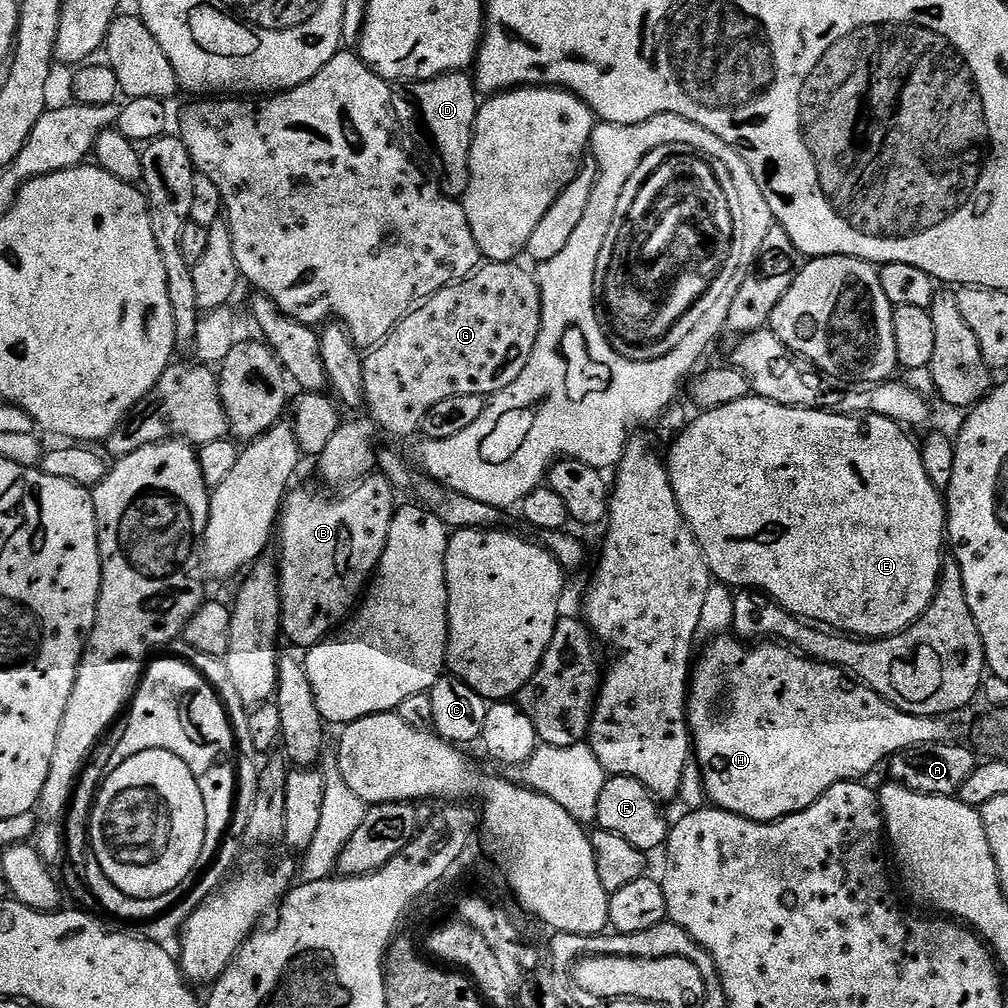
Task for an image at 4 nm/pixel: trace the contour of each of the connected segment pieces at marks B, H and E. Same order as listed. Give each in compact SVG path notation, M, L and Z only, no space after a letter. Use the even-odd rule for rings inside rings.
M379 474L365 476L355 486L349 487L347 491L337 496L340 496L337 500L327 500L326 497L319 496L318 493L311 492L308 488L300 488L297 492L295 490L289 491L284 497L284 503L280 506L278 517L278 540L280 536L280 556L278 555L278 571L280 574L280 631L285 641L288 639L290 643L297 644L301 650L313 648L315 644L320 643L333 629L343 625L349 613L357 607L358 601L363 597L376 567L380 564L382 554L386 550L386 538L390 534L390 522L392 521L392 515L396 513L398 507L398 501L396 501L398 496L393 489L392 483Z
M728 634L709 639L705 644L708 645L705 646L704 653L695 657L688 682L688 734L692 737L694 763L700 769L700 777L704 779L705 797L724 812L738 814L747 820L757 820L760 824L770 824L773 820L806 810L818 798L822 798L822 794L830 786L863 781L868 778L864 776L870 775L879 764L881 767L891 756L902 750L923 744L951 744L957 739L956 728L948 716L915 716L898 710L889 700L878 695L870 685L853 678L843 668L809 660L791 647L781 646L776 642L760 642L749 646Z
M751 394L738 402L730 402L730 406L709 408L699 415L693 424L692 421L685 423L682 431L673 439L677 440L666 455L666 467L684 520L702 550L708 571L719 583L733 590L765 592L768 595L765 597L800 619L853 638L893 636L905 632L920 619L934 598L946 559L946 500L941 489L934 486L930 474L926 474L926 466L922 466L917 441L915 444L905 429L890 418L837 416L831 410L791 408Z

